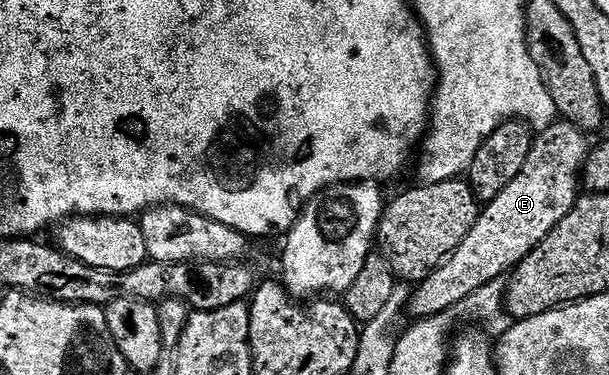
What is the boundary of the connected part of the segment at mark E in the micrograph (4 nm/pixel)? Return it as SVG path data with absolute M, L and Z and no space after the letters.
M557 120L545 130L539 131L533 137L530 156L526 156L522 172L518 172L518 176L514 176L507 188L498 192L498 196L494 196L494 200L481 209L474 228L470 228L470 236L466 236L462 244L458 244L456 251L440 267L430 272L425 282L419 283L411 291L407 313L413 314L411 317L417 320L455 311L456 305L478 292L478 288L490 284L490 280L505 277L515 270L516 265L526 256L530 256L530 252L534 252L534 248L538 248L538 244L542 244L542 240L546 240L550 232L554 232L557 224L566 220L568 213L575 208L577 198L581 197L581 174L590 149L588 138L589 135L585 131L563 120Z

